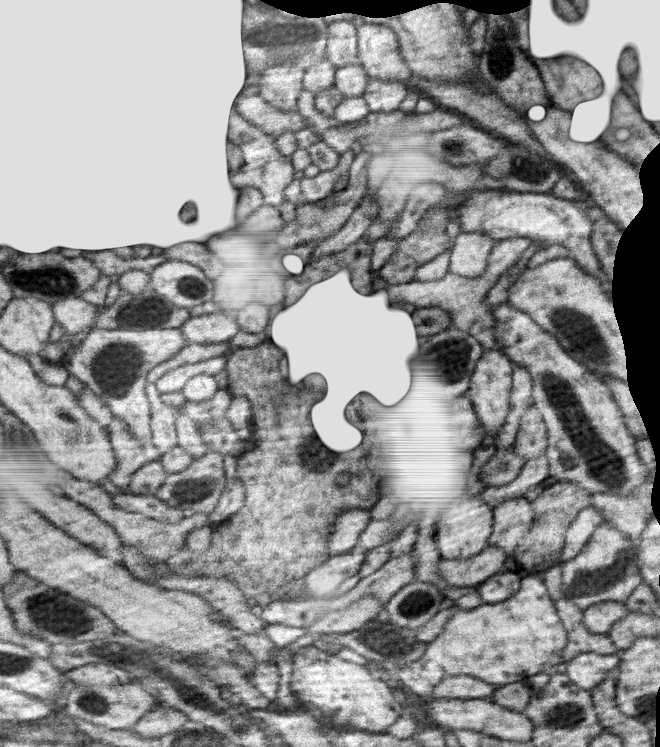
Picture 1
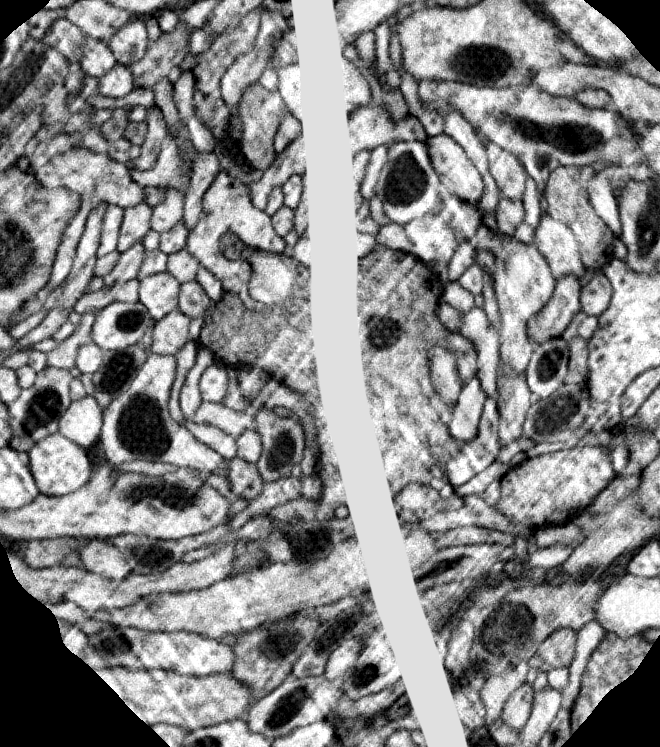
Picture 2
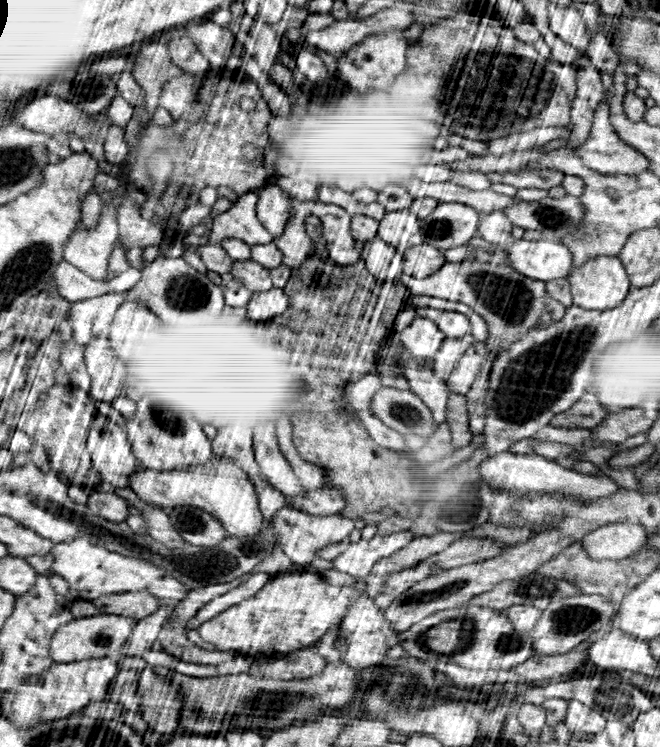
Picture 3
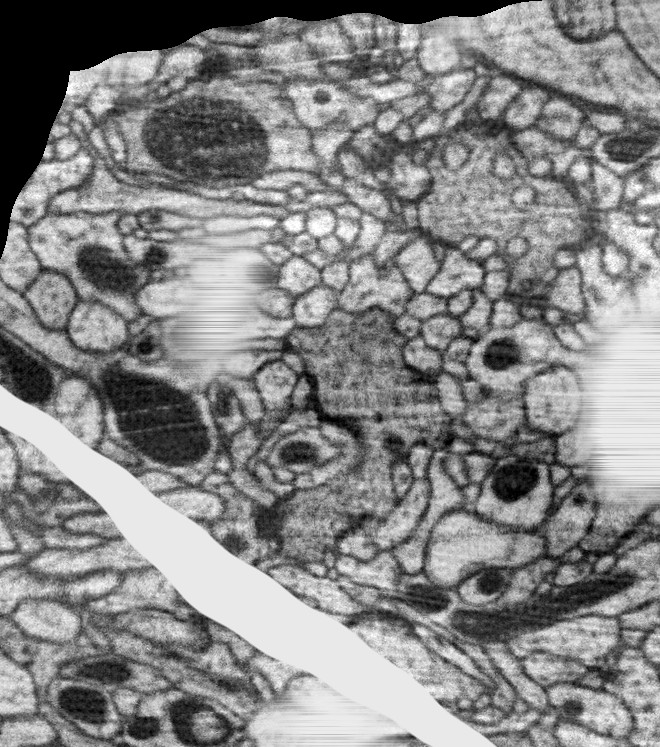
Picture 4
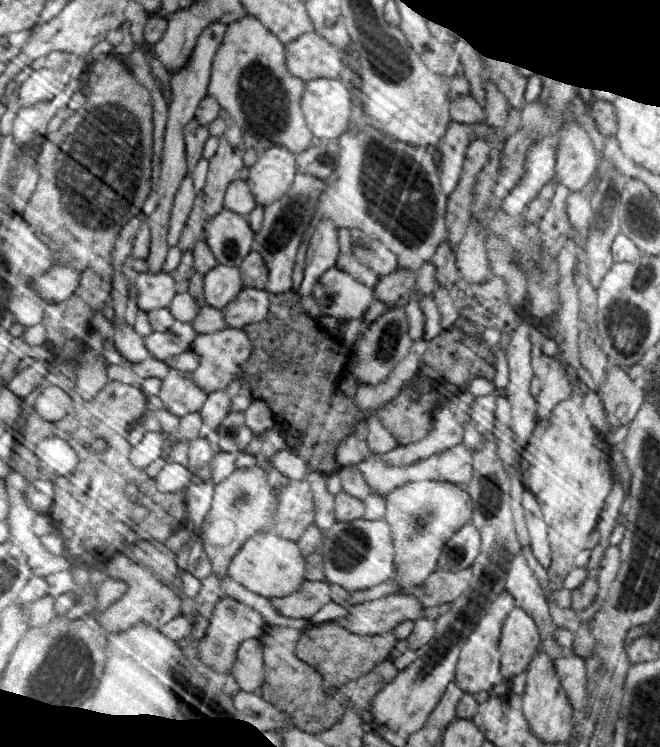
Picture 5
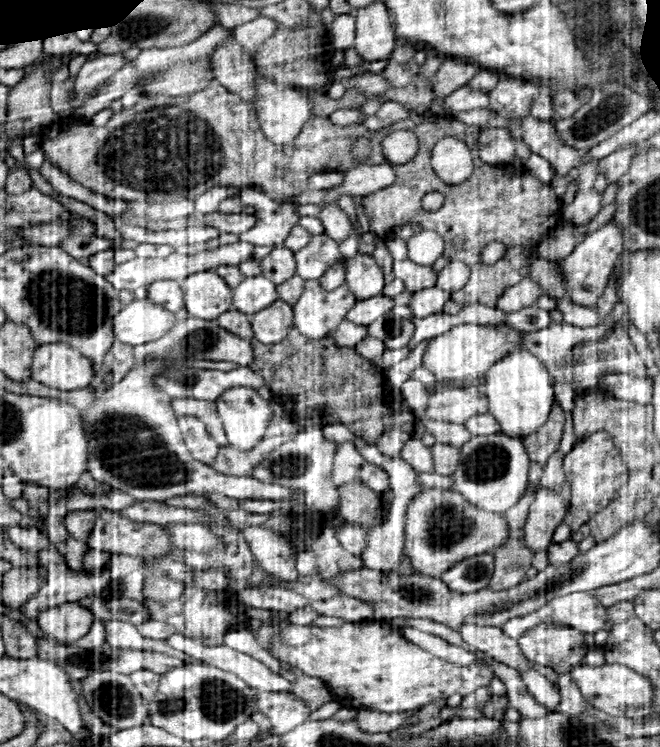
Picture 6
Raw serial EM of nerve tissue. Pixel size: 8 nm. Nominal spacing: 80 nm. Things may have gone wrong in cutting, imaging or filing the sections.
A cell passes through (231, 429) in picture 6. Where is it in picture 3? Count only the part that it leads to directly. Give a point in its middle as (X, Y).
(421, 339)

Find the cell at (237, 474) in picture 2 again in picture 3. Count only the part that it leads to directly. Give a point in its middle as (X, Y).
(457, 420)

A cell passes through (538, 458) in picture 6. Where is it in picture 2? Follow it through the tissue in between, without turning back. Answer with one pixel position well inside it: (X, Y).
(508, 174)

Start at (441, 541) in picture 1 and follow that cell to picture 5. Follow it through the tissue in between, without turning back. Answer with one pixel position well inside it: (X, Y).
(357, 555)

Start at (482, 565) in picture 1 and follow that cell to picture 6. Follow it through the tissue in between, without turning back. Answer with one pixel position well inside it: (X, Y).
(442, 527)

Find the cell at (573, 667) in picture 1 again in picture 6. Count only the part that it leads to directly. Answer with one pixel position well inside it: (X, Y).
(658, 609)

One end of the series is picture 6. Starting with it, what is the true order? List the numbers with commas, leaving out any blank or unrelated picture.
6, 5, 4, 3, 2, 1

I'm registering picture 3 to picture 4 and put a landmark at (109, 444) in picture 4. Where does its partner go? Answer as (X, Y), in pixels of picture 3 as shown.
(579, 404)

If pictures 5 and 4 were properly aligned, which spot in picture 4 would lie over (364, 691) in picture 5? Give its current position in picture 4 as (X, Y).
(644, 534)

